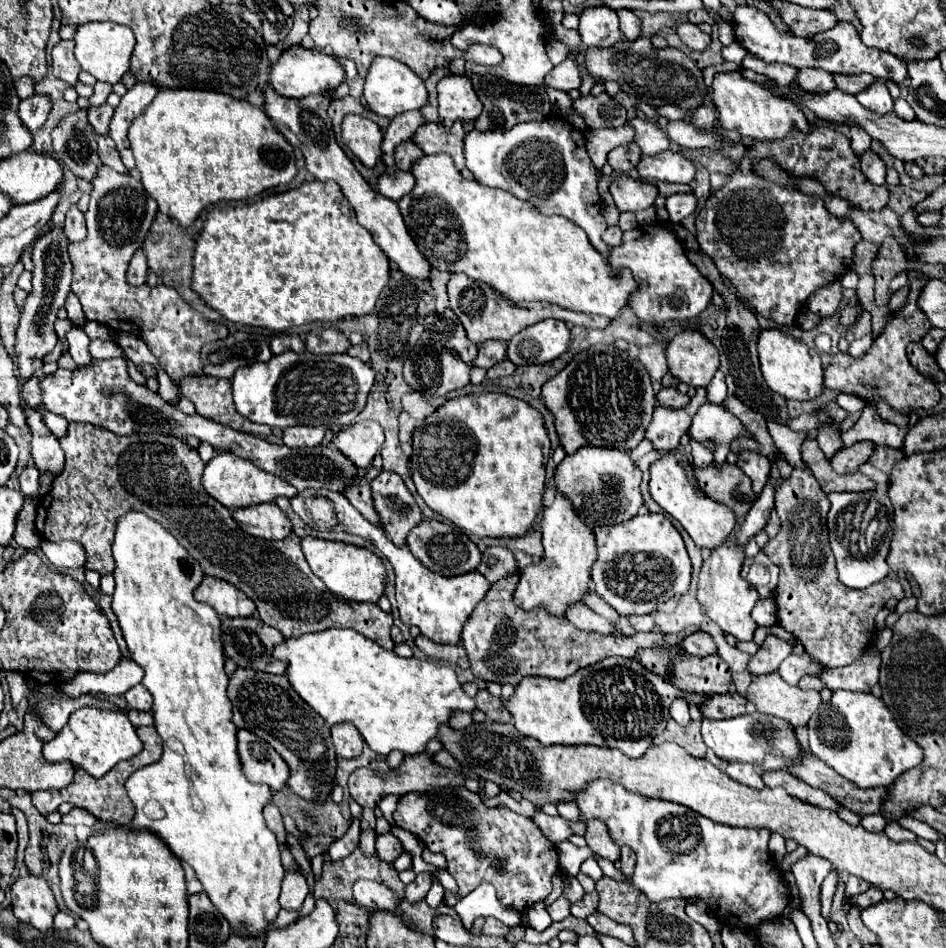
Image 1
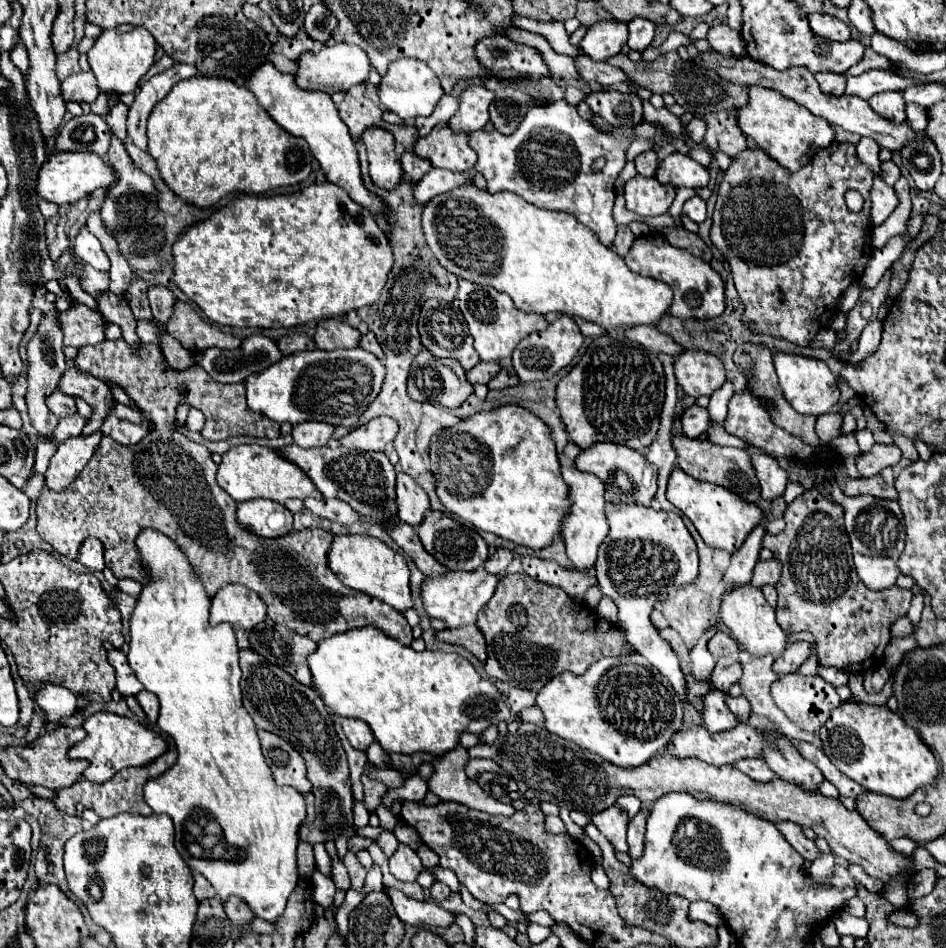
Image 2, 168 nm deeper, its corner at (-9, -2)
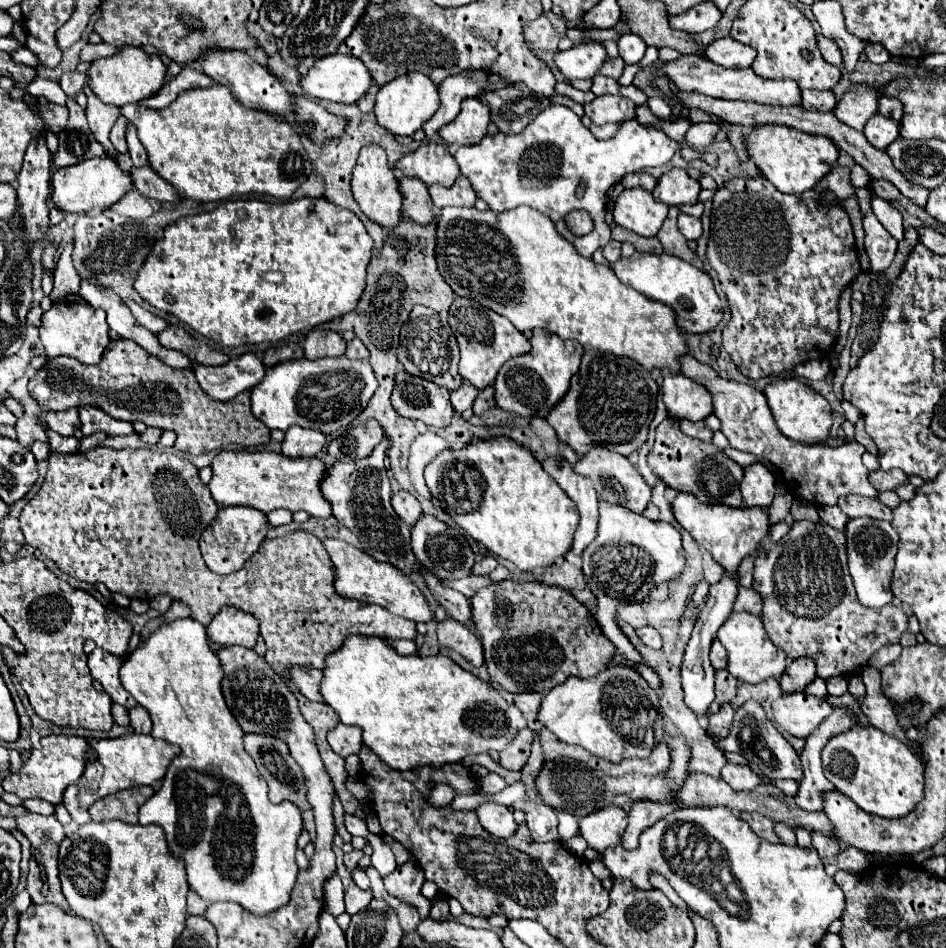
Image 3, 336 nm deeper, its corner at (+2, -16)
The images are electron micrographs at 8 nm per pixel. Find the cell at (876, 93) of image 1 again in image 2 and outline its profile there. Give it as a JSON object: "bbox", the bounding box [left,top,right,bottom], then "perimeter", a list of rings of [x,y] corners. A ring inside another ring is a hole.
{"bbox":[868,92,906,122],"perimeter":[[[880,92],[880,94],[874,94],[868,102],[872,110],[876,110],[876,114],[880,114],[882,118],[892,118],[892,122],[906,120],[904,98],[900,92]]]}

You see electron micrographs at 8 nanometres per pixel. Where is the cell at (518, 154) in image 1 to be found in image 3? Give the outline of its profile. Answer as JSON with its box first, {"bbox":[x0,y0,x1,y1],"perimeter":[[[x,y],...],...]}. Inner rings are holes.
{"bbox":[455,106,679,258],"perimeter":[[[549,106],[515,136],[495,134],[485,136],[473,146],[459,146],[455,150],[455,160],[477,198],[485,200],[493,212],[505,212],[521,204],[535,208],[555,222],[557,230],[581,256],[591,258],[597,248],[603,248],[611,240],[611,228],[605,222],[607,190],[629,172],[665,166],[673,158],[677,146],[679,144],[663,132],[645,128],[635,118],[621,122],[615,138],[601,142],[593,138],[589,128],[581,124],[581,118],[567,106]],[[581,180],[587,182],[587,188],[585,194],[577,198],[575,188]],[[573,210],[589,212],[595,224],[593,232],[577,236],[569,230],[565,216]]]}

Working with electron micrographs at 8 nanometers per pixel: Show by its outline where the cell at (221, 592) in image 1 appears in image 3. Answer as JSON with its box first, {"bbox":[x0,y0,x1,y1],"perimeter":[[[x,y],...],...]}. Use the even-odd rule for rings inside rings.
{"bbox":[207,606,259,648],"perimeter":[[[225,606],[207,626],[207,638],[223,646],[243,646],[253,648],[259,636],[259,624],[253,614],[239,608]]]}

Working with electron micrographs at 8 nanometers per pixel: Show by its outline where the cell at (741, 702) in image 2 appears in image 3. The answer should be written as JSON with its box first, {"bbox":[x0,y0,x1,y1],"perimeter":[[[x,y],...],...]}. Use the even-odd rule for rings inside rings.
{"bbox":[709,704,735,740],"perimeter":[[[723,704],[721,710],[709,718],[709,728],[717,738],[721,738],[721,740],[727,738],[731,724],[733,724],[733,714],[735,714],[733,708],[729,704]]]}

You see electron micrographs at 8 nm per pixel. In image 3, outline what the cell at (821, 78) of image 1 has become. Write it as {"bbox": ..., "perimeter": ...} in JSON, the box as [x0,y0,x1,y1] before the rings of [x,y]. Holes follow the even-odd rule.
{"bbox":[803,90,837,112],"perimeter":[[[803,90],[803,108],[805,110],[819,110],[819,112],[831,112],[837,104],[835,94],[831,90]]]}

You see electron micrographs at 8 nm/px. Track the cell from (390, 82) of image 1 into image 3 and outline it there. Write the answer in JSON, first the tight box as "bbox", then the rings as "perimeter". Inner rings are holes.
{"bbox":[375,72,439,136],"perimeter":[[[413,72],[409,76],[399,76],[397,80],[391,80],[389,84],[381,86],[375,98],[377,122],[395,136],[411,136],[437,112],[437,108],[439,108],[437,86],[429,78],[421,76],[421,72]]]}

